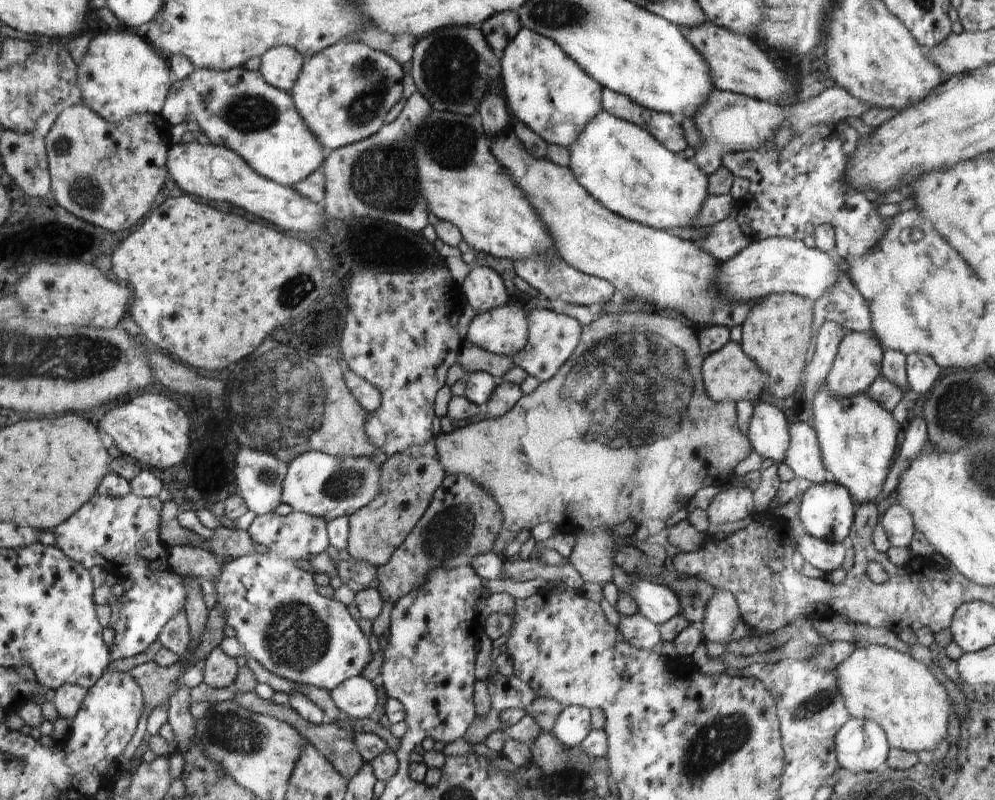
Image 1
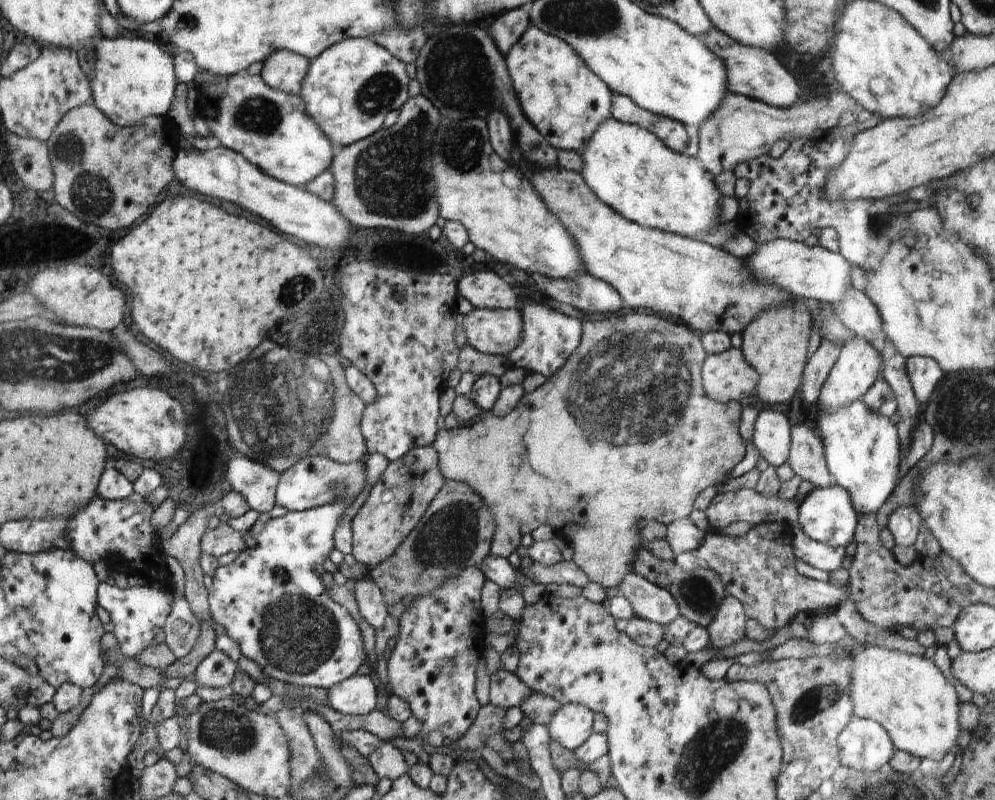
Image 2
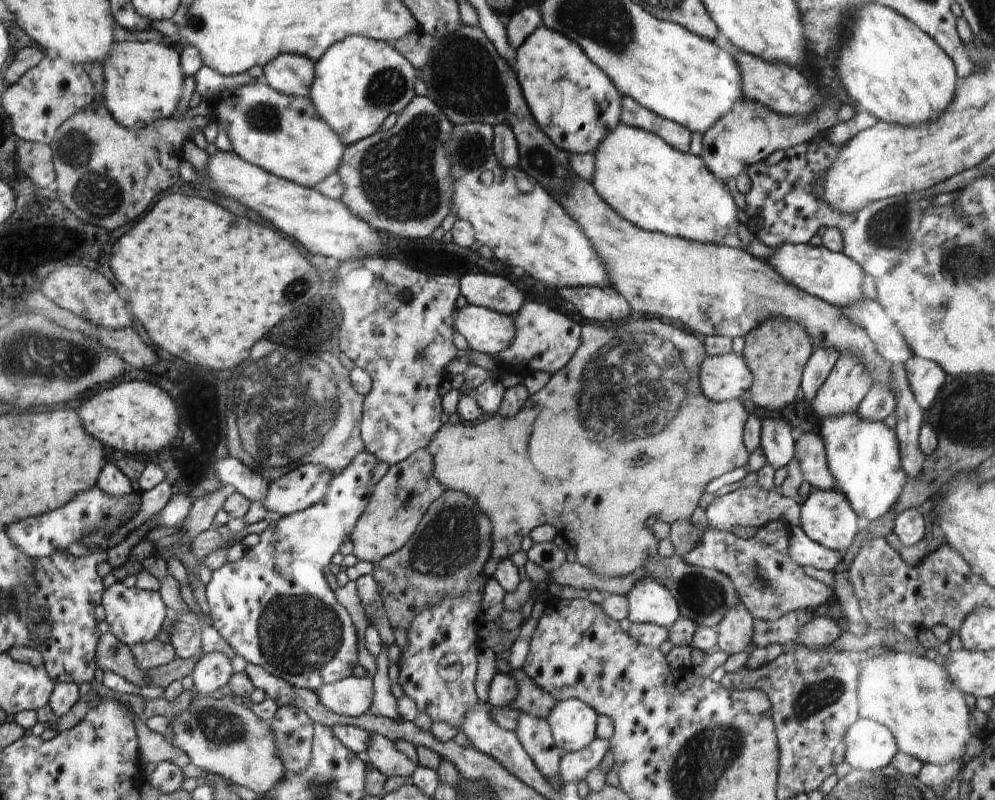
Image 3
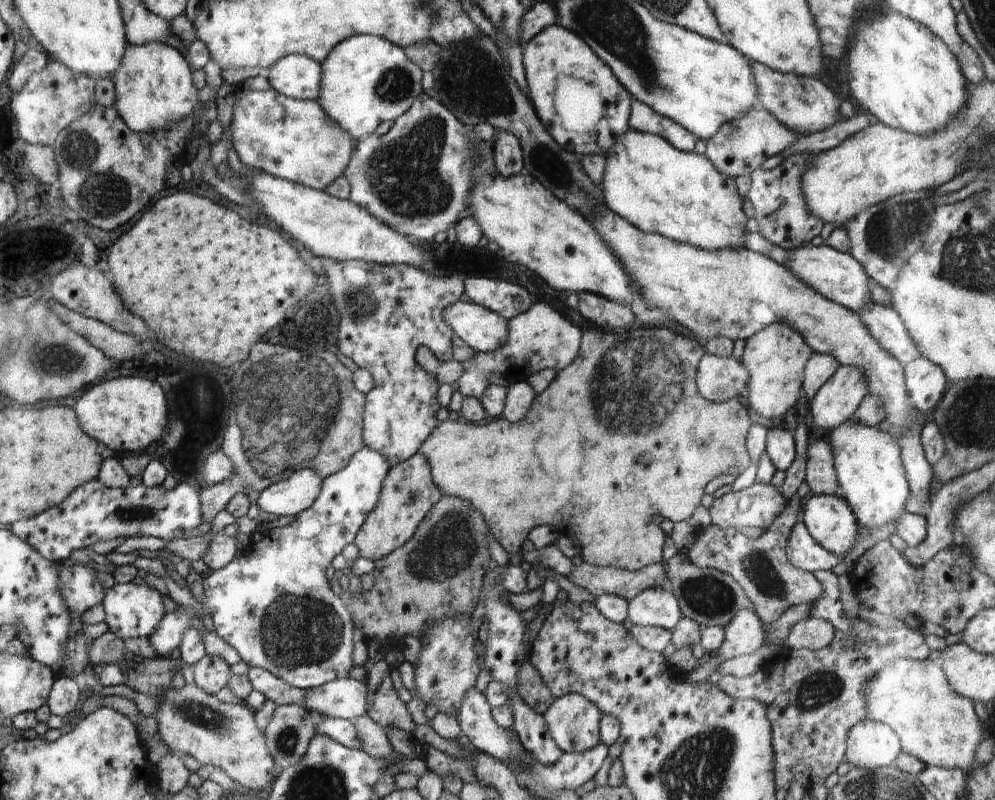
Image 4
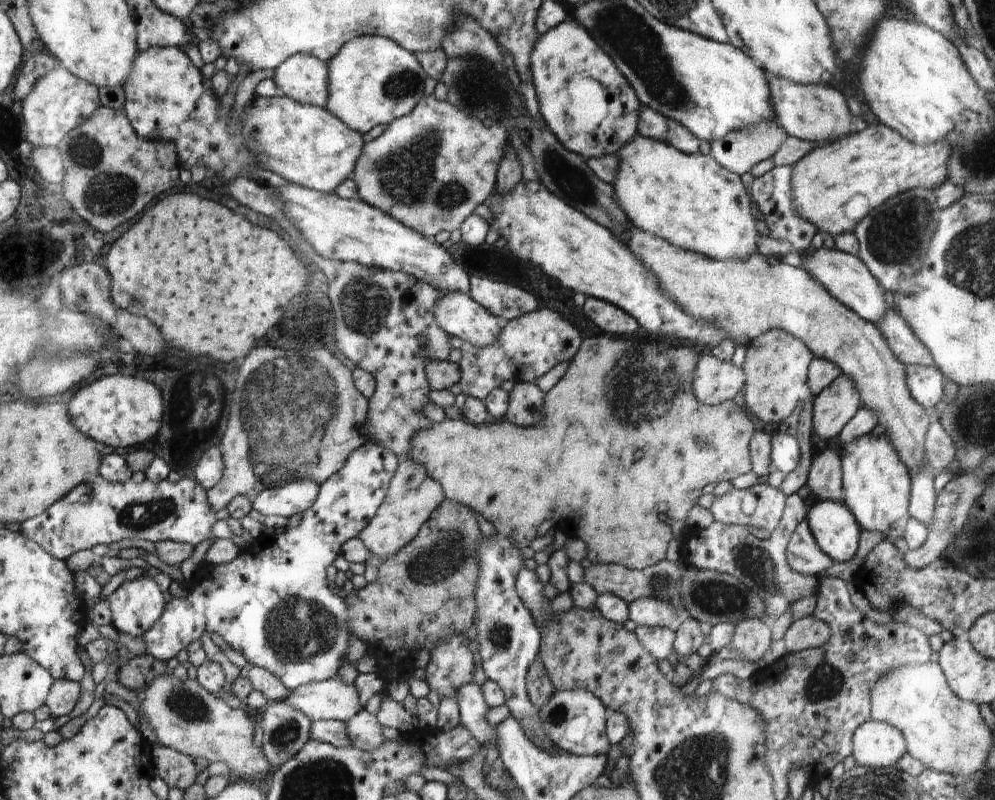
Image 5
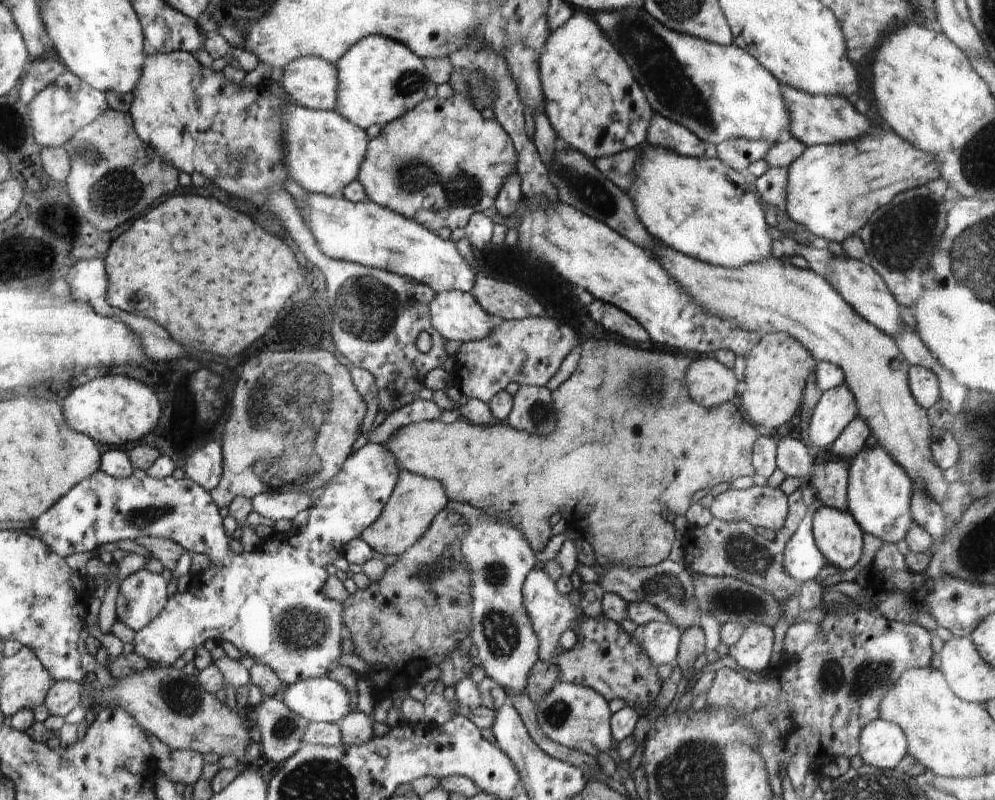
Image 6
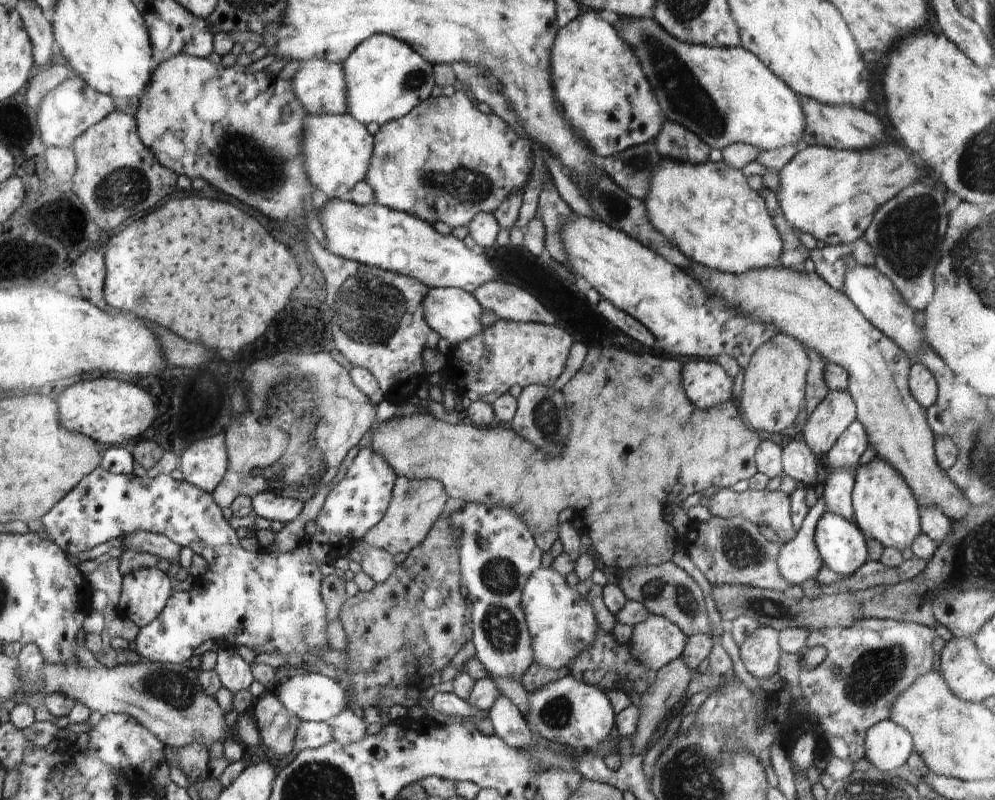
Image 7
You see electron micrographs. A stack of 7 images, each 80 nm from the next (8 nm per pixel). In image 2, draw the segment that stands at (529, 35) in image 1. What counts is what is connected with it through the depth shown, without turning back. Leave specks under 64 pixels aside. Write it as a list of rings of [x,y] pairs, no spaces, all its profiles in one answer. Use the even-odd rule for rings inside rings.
[[[530,25],[515,42],[505,56],[505,65],[513,80],[514,90],[520,100],[526,118],[541,132],[554,148],[576,151],[582,154],[588,140],[595,130],[612,117],[612,98],[610,86],[589,69],[583,58],[564,40],[556,35],[546,34],[543,30]]]

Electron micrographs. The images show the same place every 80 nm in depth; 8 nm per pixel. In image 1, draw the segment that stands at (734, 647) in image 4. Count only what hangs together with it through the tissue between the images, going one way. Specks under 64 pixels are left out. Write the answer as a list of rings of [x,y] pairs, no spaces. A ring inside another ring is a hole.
[[[716,589],[698,626],[706,642],[728,643],[739,620],[741,611],[737,599],[730,591]]]

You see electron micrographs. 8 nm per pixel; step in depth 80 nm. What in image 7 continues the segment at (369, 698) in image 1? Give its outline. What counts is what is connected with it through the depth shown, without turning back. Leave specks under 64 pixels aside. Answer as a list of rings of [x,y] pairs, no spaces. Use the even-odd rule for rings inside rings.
[[[320,673],[299,674],[280,682],[275,693],[282,701],[284,708],[301,721],[328,722],[337,717],[346,708],[346,694],[338,681],[330,680]]]

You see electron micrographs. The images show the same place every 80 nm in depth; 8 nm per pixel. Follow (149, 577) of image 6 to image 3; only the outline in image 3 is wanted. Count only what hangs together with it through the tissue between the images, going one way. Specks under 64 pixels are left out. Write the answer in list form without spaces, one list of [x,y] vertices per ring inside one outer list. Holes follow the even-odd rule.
[[[120,582],[106,588],[102,607],[106,611],[105,621],[110,626],[109,633],[128,647],[155,641],[166,618],[166,606],[159,592],[128,588]]]

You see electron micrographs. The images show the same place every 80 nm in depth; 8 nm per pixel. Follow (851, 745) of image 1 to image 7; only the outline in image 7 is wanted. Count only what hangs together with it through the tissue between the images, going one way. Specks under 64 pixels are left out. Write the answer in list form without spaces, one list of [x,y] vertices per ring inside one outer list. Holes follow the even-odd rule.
[[[890,719],[877,722],[866,731],[864,748],[864,757],[882,773],[898,770],[914,751],[910,733]]]

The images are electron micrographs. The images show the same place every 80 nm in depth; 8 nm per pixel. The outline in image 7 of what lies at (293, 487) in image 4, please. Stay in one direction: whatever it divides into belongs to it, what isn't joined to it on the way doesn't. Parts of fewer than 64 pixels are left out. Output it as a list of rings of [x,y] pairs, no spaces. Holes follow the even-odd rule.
[[[266,491],[251,498],[253,504],[253,514],[260,516],[263,521],[278,520],[282,522],[292,522],[302,512],[304,503],[301,500]]]

